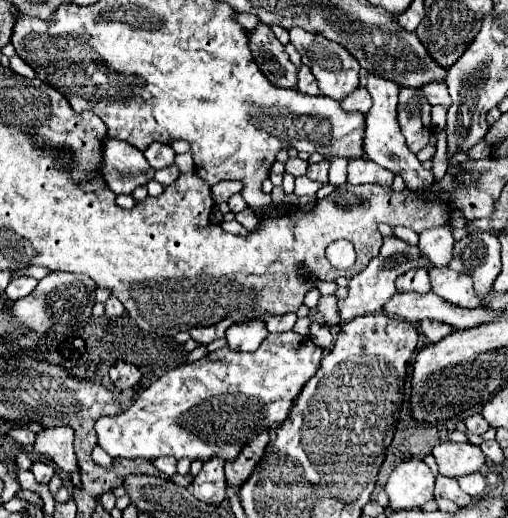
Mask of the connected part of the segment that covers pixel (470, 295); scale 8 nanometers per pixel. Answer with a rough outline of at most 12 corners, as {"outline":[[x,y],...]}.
{"outline":[[430,267],[432,291],[466,309],[482,305],[470,277]]}

